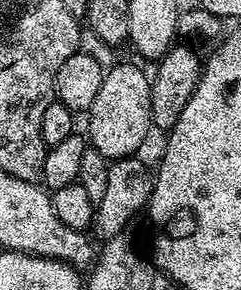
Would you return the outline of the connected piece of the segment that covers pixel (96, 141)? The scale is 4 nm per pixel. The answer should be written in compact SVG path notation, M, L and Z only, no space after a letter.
M115 63L105 69L96 102L88 110L90 116L89 147L94 148L109 162L135 155L138 147L152 132L150 123L150 81L134 64Z

